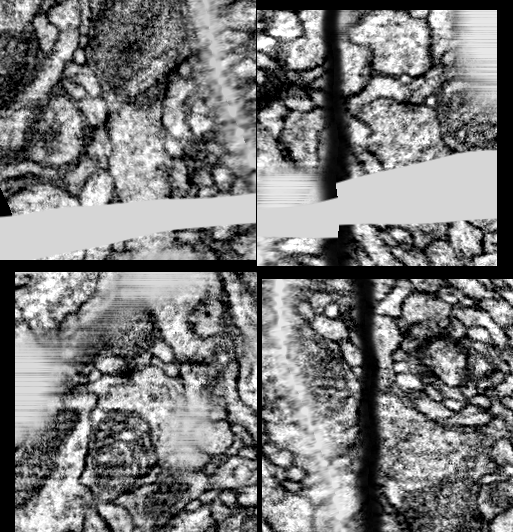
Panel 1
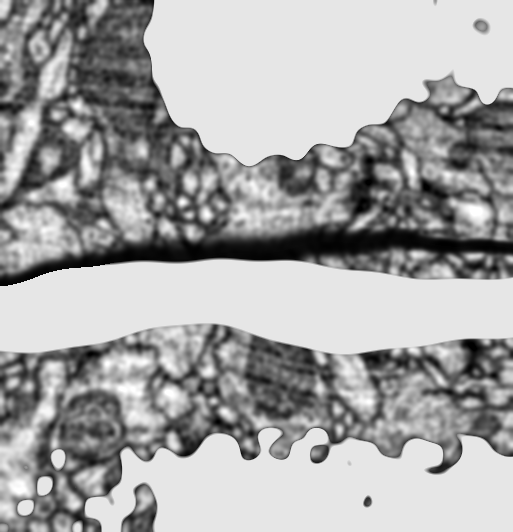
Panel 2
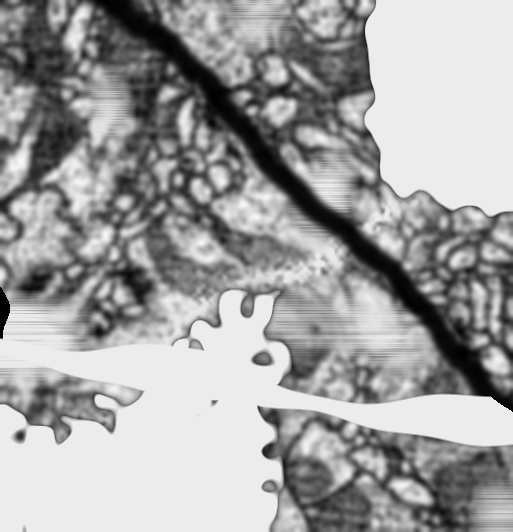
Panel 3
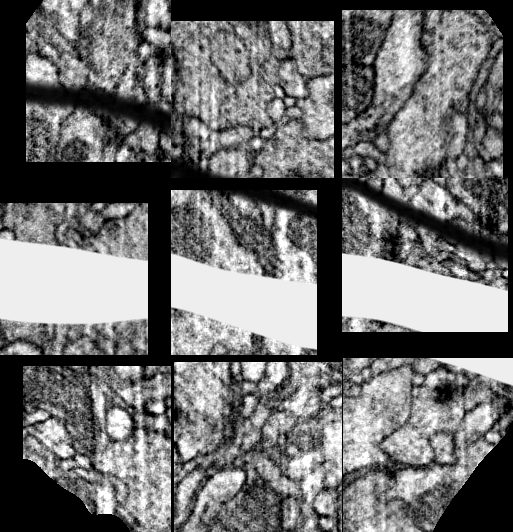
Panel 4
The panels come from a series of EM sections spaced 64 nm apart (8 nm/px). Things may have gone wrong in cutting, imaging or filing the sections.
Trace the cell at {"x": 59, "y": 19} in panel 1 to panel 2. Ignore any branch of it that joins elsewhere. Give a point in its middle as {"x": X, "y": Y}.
{"x": 59, "y": 25}

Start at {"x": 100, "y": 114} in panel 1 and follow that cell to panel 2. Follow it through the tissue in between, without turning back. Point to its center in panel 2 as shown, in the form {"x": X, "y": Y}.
{"x": 75, "y": 129}

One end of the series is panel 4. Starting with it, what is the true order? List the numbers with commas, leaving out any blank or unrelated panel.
4, 3, 2, 1

